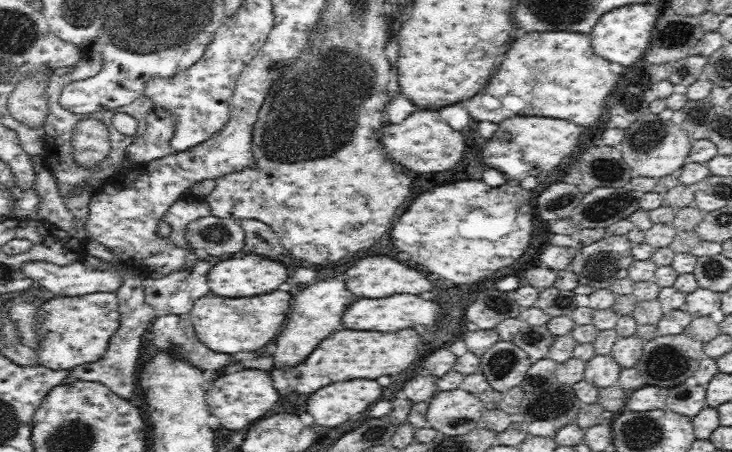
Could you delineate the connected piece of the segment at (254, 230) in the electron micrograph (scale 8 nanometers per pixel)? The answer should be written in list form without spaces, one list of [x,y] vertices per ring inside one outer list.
[[[254,218],[242,219],[241,227],[244,229],[244,244],[246,248],[243,248],[243,250],[246,250],[246,252],[264,254],[264,256],[270,256],[270,258],[276,258],[280,254],[285,255],[287,253],[287,250],[278,242],[278,238],[272,232],[272,228],[266,226],[264,222]]]

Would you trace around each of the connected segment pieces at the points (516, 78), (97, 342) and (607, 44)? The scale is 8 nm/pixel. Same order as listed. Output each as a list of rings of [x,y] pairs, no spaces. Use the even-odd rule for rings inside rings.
[[[526,32],[524,36],[518,36],[514,42],[512,42],[512,46],[508,48],[508,52],[506,52],[506,58],[502,60],[502,66],[500,66],[500,72],[488,82],[488,86],[486,86],[486,90],[484,90],[484,96],[482,96],[482,100],[480,100],[480,94],[476,94],[476,96],[472,96],[470,100],[466,100],[464,102],[464,106],[466,106],[466,110],[470,112],[470,116],[472,118],[476,118],[476,120],[490,120],[490,122],[502,122],[504,118],[510,118],[510,116],[514,116],[514,114],[532,114],[532,116],[552,116],[552,118],[564,118],[564,120],[572,120],[572,122],[576,122],[576,124],[580,124],[580,126],[590,126],[590,124],[594,124],[596,120],[598,120],[598,116],[602,114],[602,110],[604,110],[604,98],[610,94],[608,90],[614,86],[614,80],[618,82],[619,78],[612,78],[612,74],[610,72],[604,72],[604,68],[608,68],[608,62],[606,60],[602,60],[600,56],[594,56],[592,54],[592,48],[590,48],[590,36],[588,34],[568,34],[568,32],[544,32],[542,36],[540,34],[536,34],[536,32]]]
[[[114,291],[82,296],[55,296],[36,311],[33,329],[39,334],[38,362],[52,370],[68,370],[100,360],[120,324],[119,303]]]
[[[636,4],[636,6],[622,6],[610,10],[592,30],[592,48],[596,54],[604,56],[610,62],[620,62],[620,65],[631,66],[642,61],[643,56],[650,48],[650,38],[659,18],[656,6],[652,4]]]

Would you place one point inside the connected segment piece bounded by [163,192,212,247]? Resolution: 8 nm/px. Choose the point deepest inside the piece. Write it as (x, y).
(188, 207)

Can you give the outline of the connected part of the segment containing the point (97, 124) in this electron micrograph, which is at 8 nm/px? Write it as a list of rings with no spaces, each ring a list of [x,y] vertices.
[[[83,118],[76,122],[72,130],[71,144],[74,148],[74,160],[80,166],[90,171],[98,170],[99,162],[102,162],[111,151],[111,140],[109,139],[109,130],[106,123],[96,118]]]

